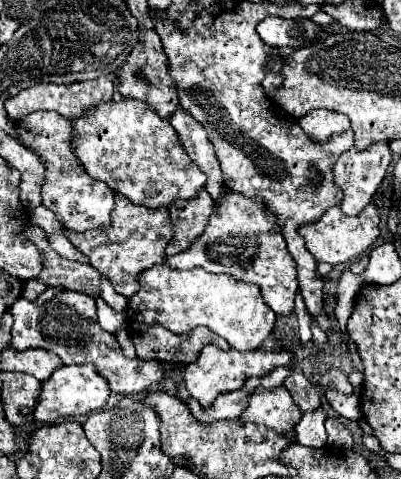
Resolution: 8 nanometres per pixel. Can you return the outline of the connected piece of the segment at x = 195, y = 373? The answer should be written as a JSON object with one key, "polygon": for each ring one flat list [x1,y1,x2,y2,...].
{"polygon":[[206,345,200,353,200,357,186,365,184,369,184,381,186,381,186,389,192,397,196,397,200,401,202,407,210,407,210,403,216,399,218,393,224,391,236,391,242,389,242,385,250,379,250,377,266,377,268,373,272,373,276,367,292,367,296,365,296,357,292,351,248,351,248,353,240,353,234,349,220,349,218,345]]}

